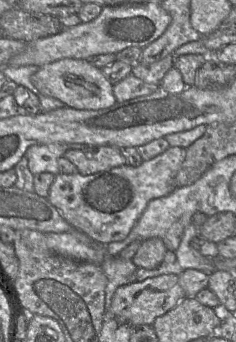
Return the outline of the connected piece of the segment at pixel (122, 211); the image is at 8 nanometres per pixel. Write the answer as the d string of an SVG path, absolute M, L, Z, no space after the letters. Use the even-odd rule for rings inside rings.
M170 146L164 153L139 166L122 165L92 175L55 175L48 200L59 210L64 220L91 240L107 245L124 240L146 209L148 203L164 197L174 189L174 178L185 158L186 149Z

